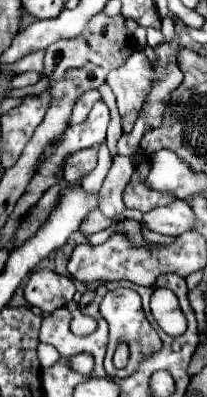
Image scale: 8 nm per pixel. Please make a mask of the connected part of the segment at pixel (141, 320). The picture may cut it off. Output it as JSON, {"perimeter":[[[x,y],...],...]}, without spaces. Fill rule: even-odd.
{"perimeter":[[[118,287],[114,291],[108,291],[102,299],[102,305],[100,305],[100,313],[102,317],[106,319],[108,323],[108,344],[104,357],[104,368],[108,376],[112,378],[126,378],[130,377],[138,367],[140,367],[140,361],[144,361],[144,357],[150,357],[152,353],[158,353],[160,351],[160,337],[158,333],[154,331],[154,327],[148,323],[146,315],[144,315],[144,309],[142,309],[142,301],[140,301],[140,295],[134,291],[134,289],[126,289],[126,287]],[[126,339],[128,345],[130,345],[130,359],[128,359],[128,365],[124,369],[117,369],[113,365],[114,347],[118,341]]]}

